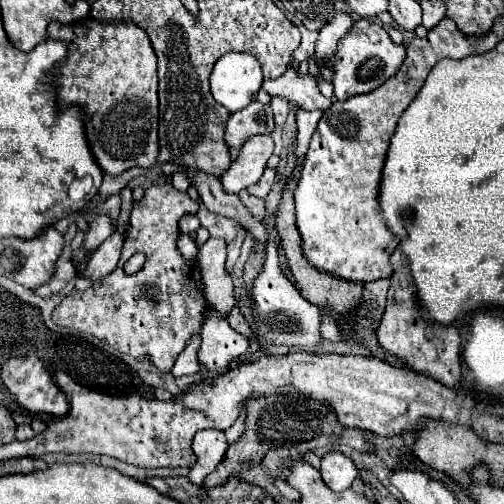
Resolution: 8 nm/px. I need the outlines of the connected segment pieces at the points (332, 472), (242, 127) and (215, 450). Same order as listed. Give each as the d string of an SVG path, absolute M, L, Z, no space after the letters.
M330 452L330 454L322 456L320 474L322 474L324 484L330 490L342 492L342 490L350 488L350 484L356 478L358 470L356 470L354 462L348 456L344 456L342 452Z
M252 102L246 108L230 114L226 124L226 144L232 150L240 150L242 144L256 134L270 134L274 130L274 116L270 106Z
M200 430L192 440L192 450L196 462L190 468L188 478L194 484L202 484L204 478L216 470L216 464L222 462L224 452L228 450L228 442L220 430Z

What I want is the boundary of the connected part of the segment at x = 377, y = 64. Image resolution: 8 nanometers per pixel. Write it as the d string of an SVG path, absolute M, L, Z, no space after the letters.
M360 18L350 32L338 40L338 48L334 56L324 58L324 66L332 68L332 84L334 84L334 96L338 100L348 100L356 94L368 94L380 84L384 84L390 76L398 72L406 56L406 48L402 44L394 44L388 36L388 32L370 18Z

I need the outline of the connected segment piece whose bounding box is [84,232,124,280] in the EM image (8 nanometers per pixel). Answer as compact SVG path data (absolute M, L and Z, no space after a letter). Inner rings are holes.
M114 232L108 240L104 240L100 244L100 248L90 256L84 276L90 280L98 280L98 278L104 278L106 274L110 274L118 264L122 244L124 244L124 236L120 232Z

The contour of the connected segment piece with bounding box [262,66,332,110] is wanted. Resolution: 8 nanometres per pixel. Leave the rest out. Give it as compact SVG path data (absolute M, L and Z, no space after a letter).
M288 66L282 76L274 80L264 80L262 90L270 96L280 96L288 102L296 102L302 110L326 110L332 104L320 94L312 76L298 74L298 70L294 70L292 66Z

